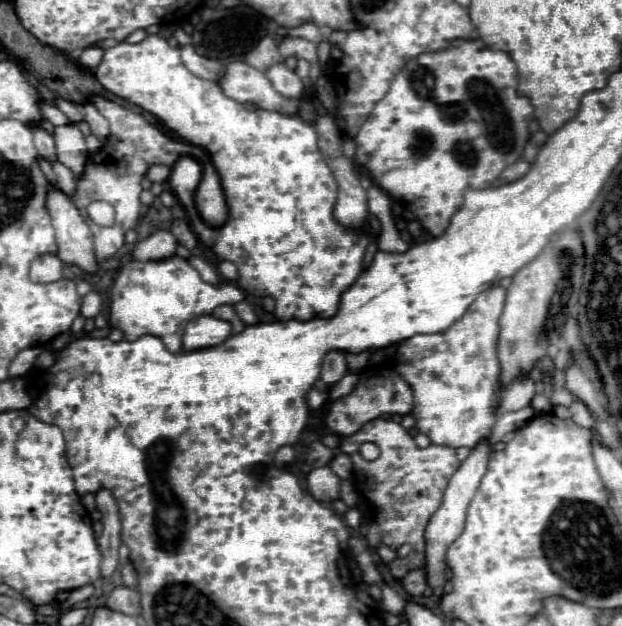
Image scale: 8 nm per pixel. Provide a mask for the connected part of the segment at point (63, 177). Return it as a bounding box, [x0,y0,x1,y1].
[52,163,74,195]

